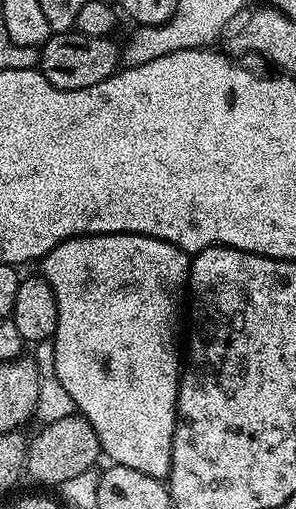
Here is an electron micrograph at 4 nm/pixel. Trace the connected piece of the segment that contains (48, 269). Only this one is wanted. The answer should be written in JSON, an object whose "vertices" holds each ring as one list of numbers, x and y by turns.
{"vertices":[[121,232,119,234,101,234,99,236,75,236,72,240,63,240,58,246,54,246,54,250,50,250,45,254,43,260,39,261,38,268,42,273,42,278,54,290,54,298,58,302,58,326,56,327,56,335,52,340,54,346,54,370,58,382,62,382,62,386,66,389,66,394,70,394,70,398,74,398,76,403,76,412,84,416,90,422,90,426,94,426,94,434,98,434,98,442,100,443,101,453,105,457,109,456,112,464,121,464,122,466,130,466,130,470,142,470,142,474,150,474,150,478,155,480,164,480,170,474,170,458,172,457,172,439,174,438,174,430,176,429,176,399,178,398,178,390,180,389,180,373,182,365,180,365,180,356,182,360,182,352,176,349,176,331,180,328,180,299,185,299,186,285,188,282,188,270,190,267,189,253,183,252,177,244,171,244,165,240,159,240,153,236,137,236,131,232]]}

